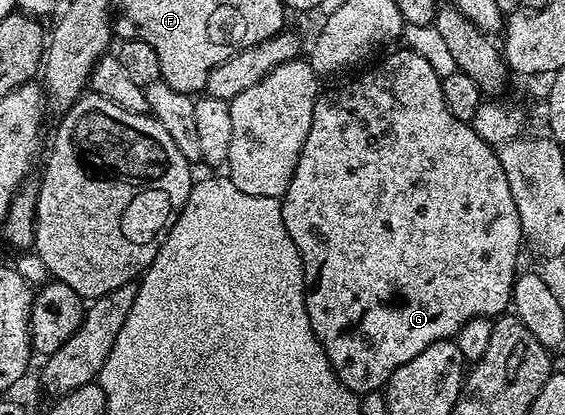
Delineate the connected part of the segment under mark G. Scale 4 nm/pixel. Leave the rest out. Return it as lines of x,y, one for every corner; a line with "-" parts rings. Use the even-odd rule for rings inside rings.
407,49
399,50
386,56
384,63
370,68
365,75
358,76
353,83
348,83
337,91
325,90
316,96
310,133
306,133
294,177
280,199
286,233
290,233
304,262
304,300
310,325
320,338
336,376
345,387
361,397
371,391
381,390
394,369
398,369
398,365
406,365
406,361
411,361
413,357
418,357
422,349
434,345
440,339
452,339
459,333
460,327
466,325
466,321
477,317
503,316
512,302
512,286
516,283
518,274
516,262
520,259
520,247
522,249
525,242
518,207
510,193
510,184
503,172
497,148
482,141
482,137
474,133
471,123
458,121
458,117
448,111
444,81
438,73
434,73
433,67
422,57
418,57
418,53

